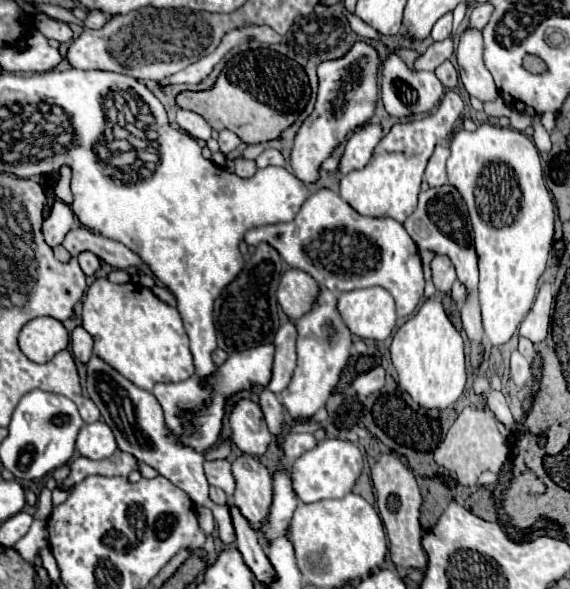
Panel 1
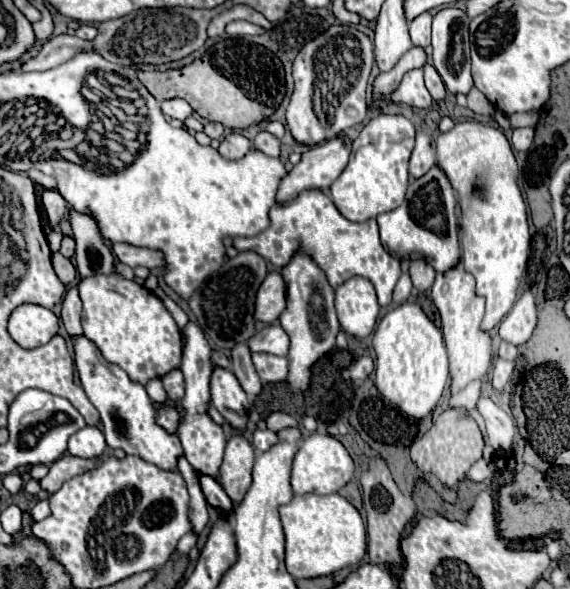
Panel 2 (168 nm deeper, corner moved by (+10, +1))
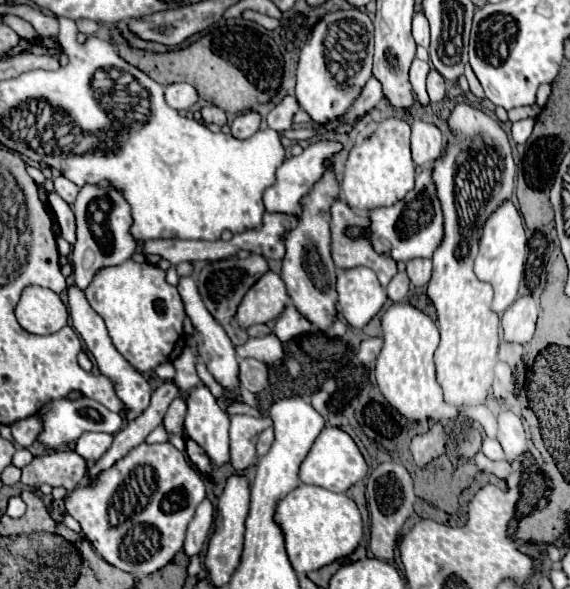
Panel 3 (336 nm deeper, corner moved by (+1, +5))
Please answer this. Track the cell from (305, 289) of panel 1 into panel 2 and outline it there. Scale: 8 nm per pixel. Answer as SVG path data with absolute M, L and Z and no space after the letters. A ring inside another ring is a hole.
M273 271L265 277L261 289L257 291L257 305L255 305L255 317L257 321L273 323L279 319L279 315L285 311L285 281L281 273Z

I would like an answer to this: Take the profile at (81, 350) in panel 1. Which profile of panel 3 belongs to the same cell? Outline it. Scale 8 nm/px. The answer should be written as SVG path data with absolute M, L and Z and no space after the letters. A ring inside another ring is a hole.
M108 181L84 185L76 197L76 203L72 205L72 211L76 215L76 243L72 245L72 263L74 263L74 277L76 285L80 289L86 289L86 285L92 281L94 273L98 269L120 265L132 257L138 243L134 235L130 233L132 227L132 215L130 215L130 203L124 199L124 195L114 189ZM92 227L102 227L102 243Z

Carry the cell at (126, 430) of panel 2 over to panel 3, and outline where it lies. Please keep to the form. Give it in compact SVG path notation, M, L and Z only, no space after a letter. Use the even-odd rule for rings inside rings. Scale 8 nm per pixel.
M76 285L68 287L68 307L70 307L70 317L72 317L72 323L74 323L74 329L84 339L88 353L96 359L98 369L116 383L116 393L126 403L126 419L130 421L130 417L138 417L138 413L142 413L142 409L146 409L146 405L150 405L152 389L150 389L148 381L114 349L102 317L90 307L90 303L84 297L84 291L78 289Z

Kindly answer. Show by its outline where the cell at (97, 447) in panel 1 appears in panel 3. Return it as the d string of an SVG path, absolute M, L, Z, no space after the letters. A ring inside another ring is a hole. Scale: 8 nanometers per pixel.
M84 433L76 441L76 453L84 457L88 463L94 463L108 451L110 445L112 445L110 433Z

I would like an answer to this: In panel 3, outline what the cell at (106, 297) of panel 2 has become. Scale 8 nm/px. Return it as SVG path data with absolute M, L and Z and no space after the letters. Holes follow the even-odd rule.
M128 259L116 267L100 269L86 287L86 299L104 319L108 335L120 355L140 373L150 373L162 361L174 361L184 349L182 299L166 281L166 271L152 263Z

